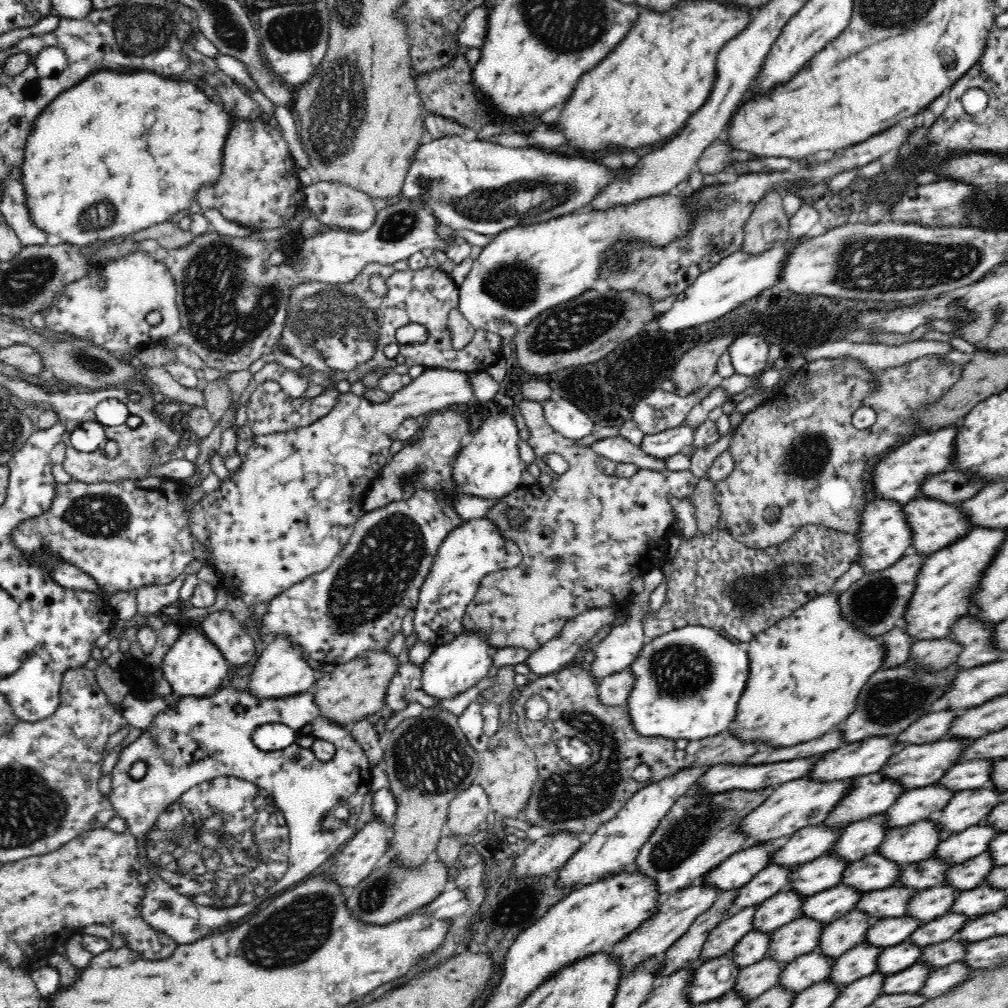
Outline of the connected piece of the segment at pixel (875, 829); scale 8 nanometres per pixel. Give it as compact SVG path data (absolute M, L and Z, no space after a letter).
M886 813L868 816L865 820L854 822L844 828L838 842L829 852L840 855L850 863L854 862L863 856L876 853L892 830Z

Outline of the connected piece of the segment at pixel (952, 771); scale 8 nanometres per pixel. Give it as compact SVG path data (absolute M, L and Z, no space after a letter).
M973 758L960 760L948 769L946 776L940 783L954 790L954 792L979 789L989 786L994 772L994 762L991 758Z

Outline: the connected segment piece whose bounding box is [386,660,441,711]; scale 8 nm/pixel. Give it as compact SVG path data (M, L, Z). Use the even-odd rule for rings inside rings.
M410 660L399 664L386 696L386 706L391 711L403 710L411 702L417 702L424 708L433 708L441 704L441 700L424 692L422 666L422 663Z

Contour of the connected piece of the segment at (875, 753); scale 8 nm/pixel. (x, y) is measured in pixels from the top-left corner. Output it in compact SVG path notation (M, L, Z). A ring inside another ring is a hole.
M876 735L863 740L828 754L810 776L816 780L838 780L878 772L886 766L898 746L894 736L890 735Z

